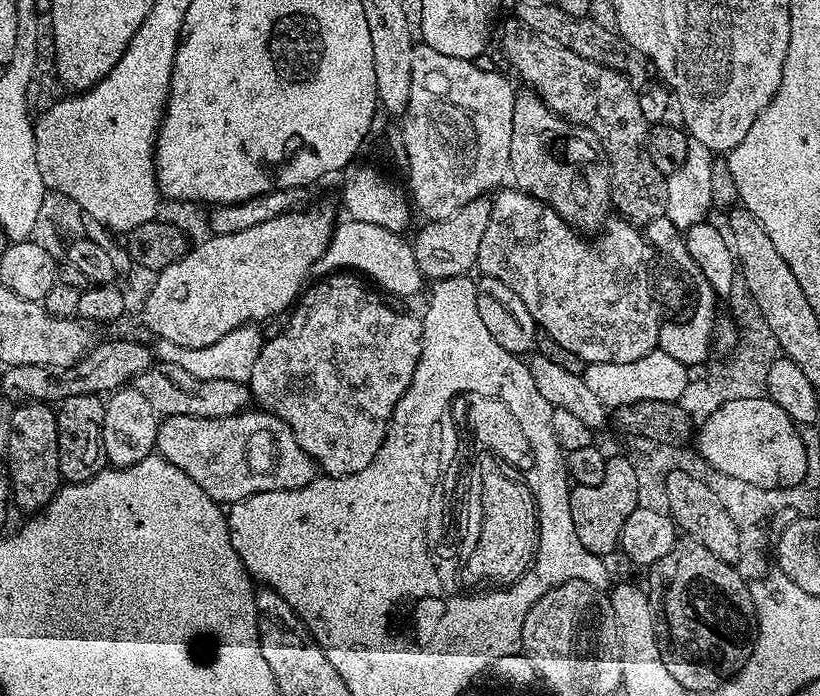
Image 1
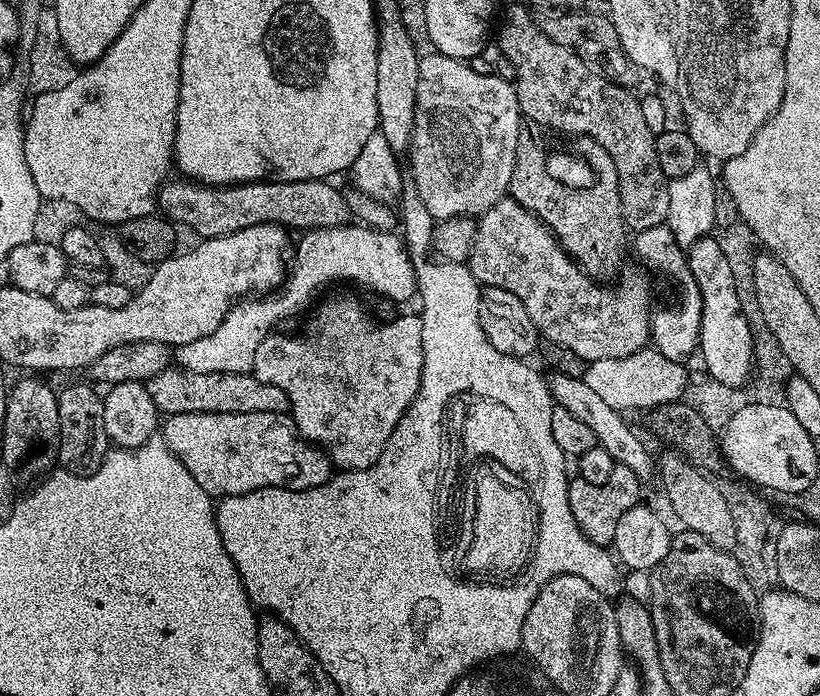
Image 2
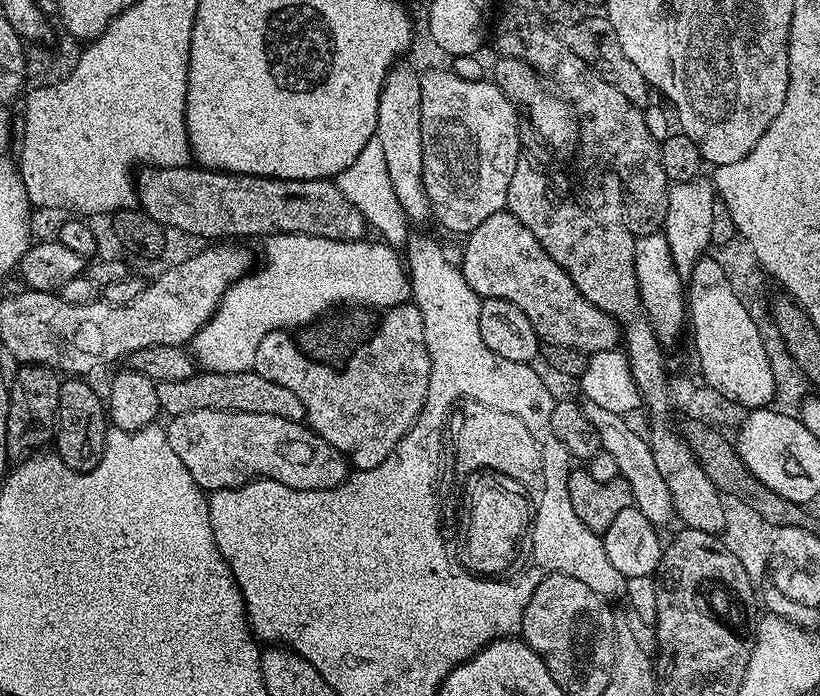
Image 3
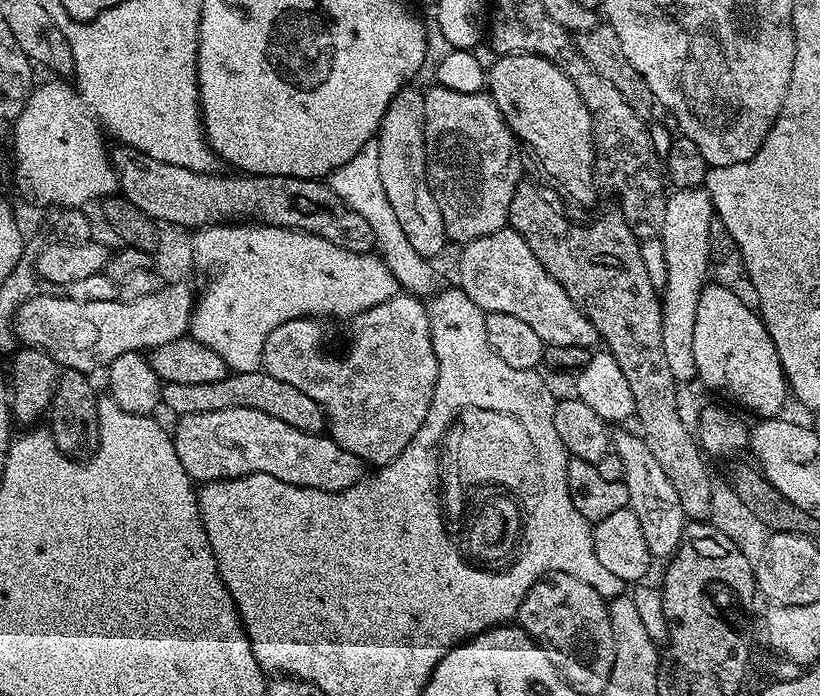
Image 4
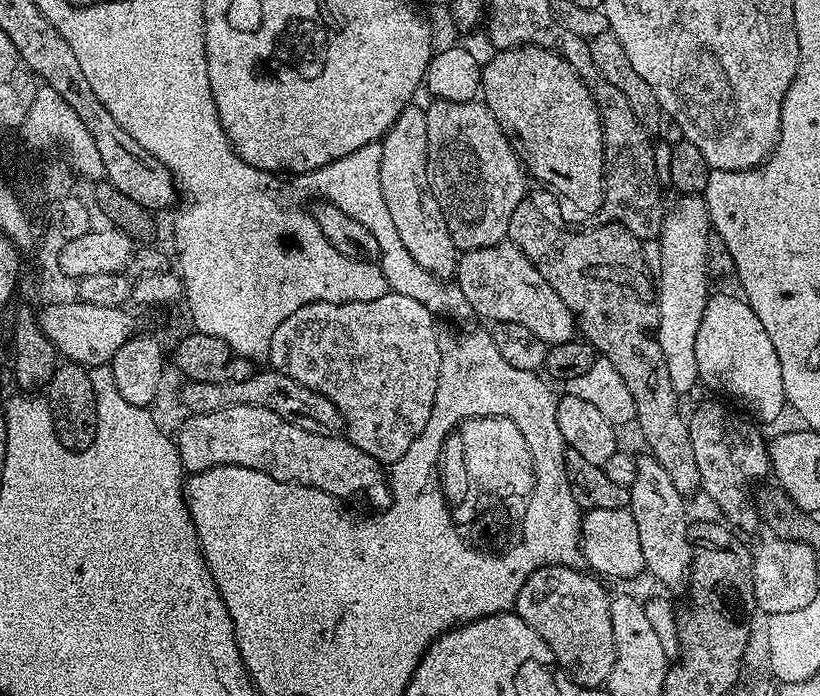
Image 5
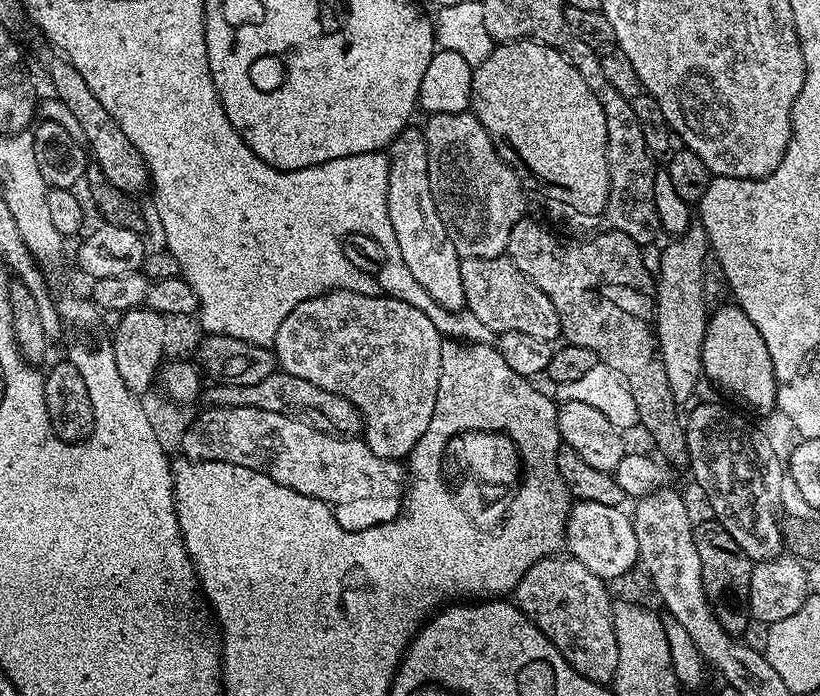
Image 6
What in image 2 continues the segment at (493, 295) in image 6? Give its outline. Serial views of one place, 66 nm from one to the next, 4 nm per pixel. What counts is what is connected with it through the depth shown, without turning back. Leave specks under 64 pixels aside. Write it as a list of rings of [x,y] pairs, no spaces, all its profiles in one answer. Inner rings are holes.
[[[499,200],[479,217],[476,241],[472,244],[472,254],[466,263],[472,269],[474,278],[484,288],[510,290],[510,294],[514,294],[514,298],[518,298],[518,302],[526,306],[526,314],[530,314],[536,331],[547,343],[566,346],[566,350],[574,350],[578,358],[589,362],[626,358],[642,351],[649,343],[650,307],[648,308],[647,278],[640,272],[625,271],[615,281],[614,286],[605,286],[592,280],[568,257],[553,232],[517,200]]]

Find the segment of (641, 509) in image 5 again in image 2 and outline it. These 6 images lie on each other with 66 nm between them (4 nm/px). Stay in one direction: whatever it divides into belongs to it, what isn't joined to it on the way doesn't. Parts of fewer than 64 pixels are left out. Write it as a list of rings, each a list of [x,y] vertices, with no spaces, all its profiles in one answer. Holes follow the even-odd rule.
[[[555,374],[551,377],[550,387],[553,401],[559,407],[570,410],[570,414],[574,414],[574,418],[581,420],[584,425],[590,426],[590,430],[594,430],[596,435],[597,445],[608,451],[610,458],[614,458],[617,464],[630,466],[630,470],[634,470],[634,474],[642,482],[648,482],[651,476],[653,479],[654,456],[652,460],[647,446],[640,441],[639,434],[624,421],[626,416],[623,411],[614,409],[605,403],[592,387],[586,386],[584,379],[570,378],[566,374]]]

